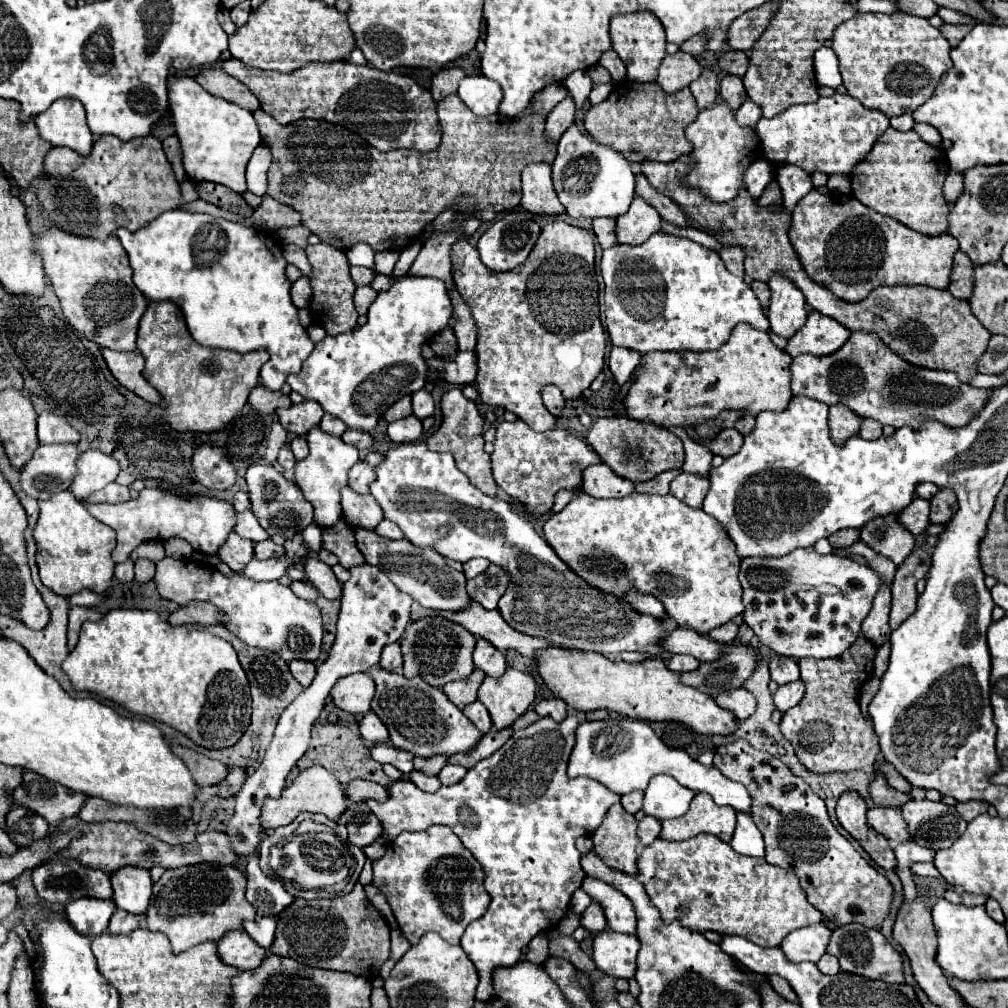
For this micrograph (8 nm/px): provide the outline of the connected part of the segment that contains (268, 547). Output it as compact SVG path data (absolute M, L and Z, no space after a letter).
M264 540L264 542L256 542L254 546L254 556L260 560L268 560L268 558L282 558L284 556L284 546L274 544L272 540Z

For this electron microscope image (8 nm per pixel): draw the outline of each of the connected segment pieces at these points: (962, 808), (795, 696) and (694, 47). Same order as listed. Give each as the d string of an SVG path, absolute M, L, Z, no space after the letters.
M960 802L960 804L956 804L956 810L960 812L960 816L964 816L966 822L970 822L978 814L984 814L988 810L988 806L990 806L988 802Z
M796 680L796 682L790 682L790 684L780 686L780 688L776 690L776 694L774 694L774 704L776 704L776 708L778 708L780 712L790 710L792 706L796 706L796 704L802 700L804 690L806 690L806 688L804 688L804 682L802 682L802 680Z
M696 36L696 38L688 38L688 40L680 46L680 50L688 52L688 54L692 54L692 56L700 56L702 50L704 50L704 46L706 46L706 40L704 40L702 36Z

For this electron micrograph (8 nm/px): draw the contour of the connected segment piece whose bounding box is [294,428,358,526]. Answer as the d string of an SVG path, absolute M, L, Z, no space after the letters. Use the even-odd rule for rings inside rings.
M312 428L306 434L306 440L310 446L310 454L302 462L296 462L296 484L300 486L304 498L314 506L314 522L320 526L332 526L338 522L338 518L342 518L340 488L348 486L348 470L358 462L358 450L350 444L344 444L342 438L328 436L320 428Z

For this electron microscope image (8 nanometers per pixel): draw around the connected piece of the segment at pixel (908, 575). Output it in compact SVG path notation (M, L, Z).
M914 550L900 566L892 584L892 604L889 615L891 630L896 630L914 610L916 610L916 582L926 578L930 570L930 554L924 550Z

